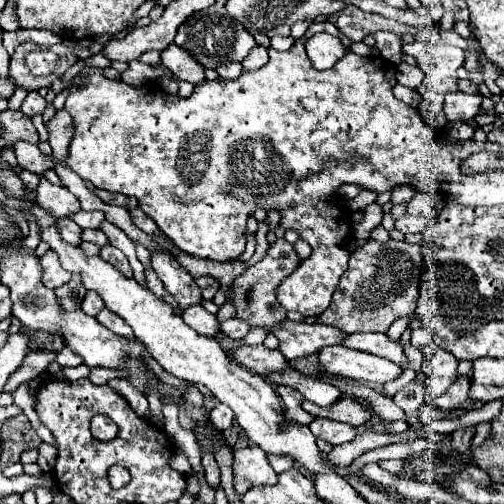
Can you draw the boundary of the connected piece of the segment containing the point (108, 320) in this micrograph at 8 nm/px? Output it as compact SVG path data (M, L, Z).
M103 309L103 311L97 315L97 321L103 323L103 327L107 327L109 331L113 331L115 335L121 335L123 339L125 339L125 337L127 337L127 339L133 339L133 337L135 337L135 335L133 335L133 329L131 329L119 315L111 313L109 309Z

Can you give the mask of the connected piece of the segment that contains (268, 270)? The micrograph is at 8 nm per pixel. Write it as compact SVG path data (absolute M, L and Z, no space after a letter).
M277 239L267 255L263 257L263 261L259 261L257 265L253 267L247 267L243 275L239 275L233 283L231 283L231 289L229 289L229 295L235 303L235 309L237 309L237 319L243 319L247 321L251 327L255 325L265 325L265 327L273 327L277 325L279 321L283 321L287 317L287 311L279 305L277 297L275 297L275 289L277 285L287 277L291 275L297 267L299 267L299 257L293 249L291 243L287 243L285 239Z

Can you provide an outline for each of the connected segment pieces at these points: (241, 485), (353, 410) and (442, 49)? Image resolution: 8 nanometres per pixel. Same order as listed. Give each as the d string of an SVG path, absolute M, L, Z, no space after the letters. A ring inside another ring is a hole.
M251 445L233 453L233 489L239 499L253 487L273 483L277 483L277 473L271 469L261 447Z
M341 397L337 403L333 403L331 407L325 407L325 409L313 405L311 401L305 401L303 409L309 411L311 415L333 419L333 421L343 421L343 423L349 423L353 427L359 427L359 425L371 421L371 417L373 417L373 411L365 405L361 405L353 397Z
M413 41L413 43L403 43L401 45L401 51L403 55L413 55L417 61L419 61L419 67L425 71L427 79L425 79L425 85L433 91L433 93L441 93L441 95L447 95L447 93L453 93L457 91L457 69L463 65L465 61L465 53L457 47L451 47L451 45L437 45L433 47L431 43L421 43L421 41Z

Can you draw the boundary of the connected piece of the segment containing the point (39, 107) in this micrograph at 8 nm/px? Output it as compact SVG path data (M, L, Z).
M31 91L31 93L27 93L21 111L23 111L27 117L35 117L35 115L41 115L41 113L45 111L45 105L47 105L45 99L43 99L37 91Z

